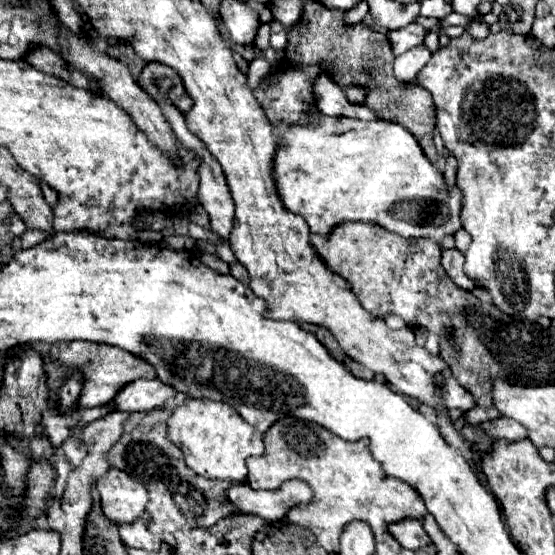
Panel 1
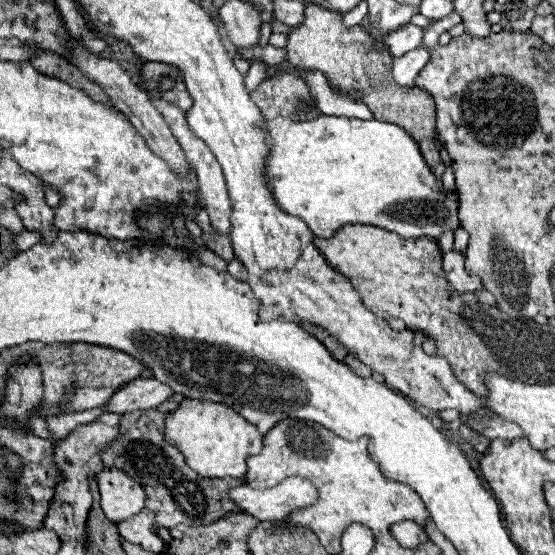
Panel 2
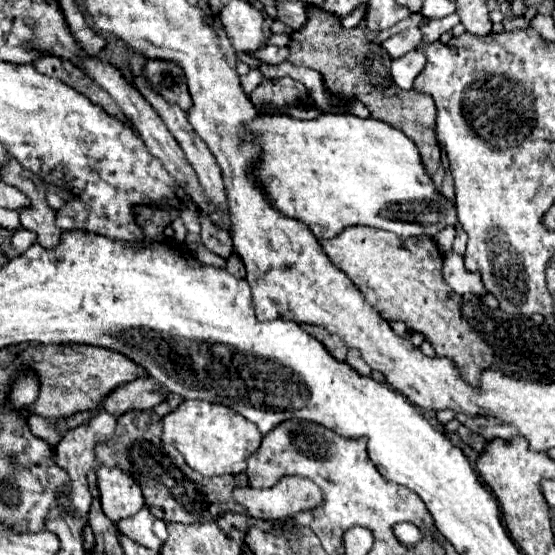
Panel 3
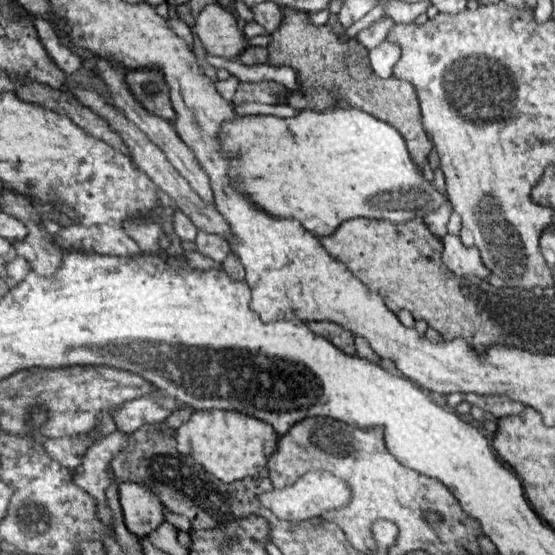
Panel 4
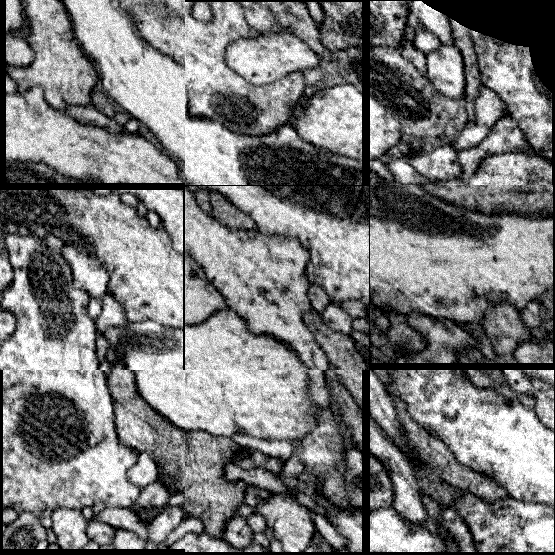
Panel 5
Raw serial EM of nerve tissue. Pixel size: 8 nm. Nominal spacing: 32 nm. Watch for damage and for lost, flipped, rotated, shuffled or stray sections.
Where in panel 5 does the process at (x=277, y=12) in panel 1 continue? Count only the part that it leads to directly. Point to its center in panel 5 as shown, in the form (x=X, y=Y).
(x=236, y=532)

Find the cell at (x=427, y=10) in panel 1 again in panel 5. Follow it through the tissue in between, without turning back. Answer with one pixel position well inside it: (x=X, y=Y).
(x=102, y=534)

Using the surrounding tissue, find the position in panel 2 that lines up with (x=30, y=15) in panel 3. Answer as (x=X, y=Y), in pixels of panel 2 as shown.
(x=30, y=15)

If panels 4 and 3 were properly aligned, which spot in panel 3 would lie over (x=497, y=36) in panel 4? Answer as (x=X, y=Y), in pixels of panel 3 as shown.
(x=521, y=60)

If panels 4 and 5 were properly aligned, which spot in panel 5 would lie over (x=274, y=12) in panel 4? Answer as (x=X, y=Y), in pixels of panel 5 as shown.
(x=233, y=537)

